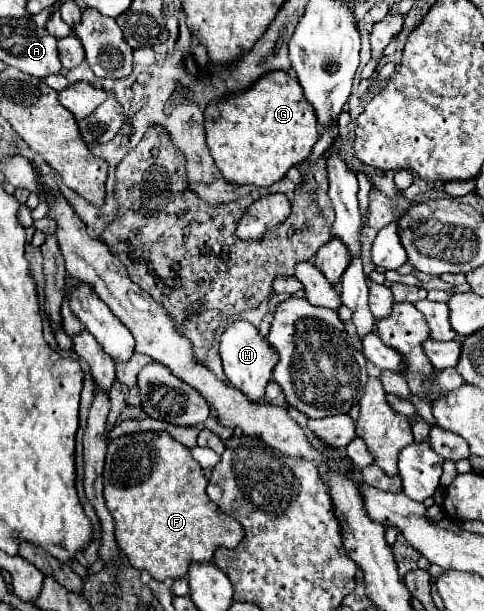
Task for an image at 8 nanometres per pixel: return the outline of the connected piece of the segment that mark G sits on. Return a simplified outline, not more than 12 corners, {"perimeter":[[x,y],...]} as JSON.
{"perimeter":[[293,74],[205,108],[233,184],[271,186],[319,138]]}

